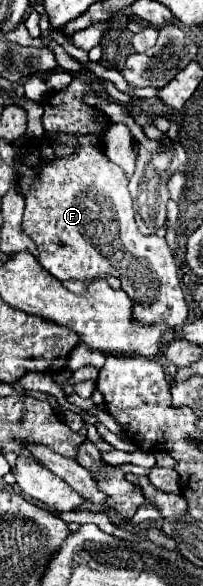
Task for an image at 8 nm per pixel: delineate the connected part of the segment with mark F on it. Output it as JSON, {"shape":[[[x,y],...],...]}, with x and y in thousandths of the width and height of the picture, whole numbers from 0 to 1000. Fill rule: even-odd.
{"shape":[[[232,229],[202,235],[202,253],[133,253],[94,270],[84,314],[123,334],[123,369],[113,392],[192,423],[202,454],[251,464],[281,478],[399,478],[448,481],[517,471],[576,471],[606,495],[655,512],[665,546],[704,553],[842,553],[892,560],[921,546],[921,515],[872,474],[872,457],[842,427],[783,403],[714,403],[685,396],[655,372],[655,348],[626,324],[626,304],[606,290],[557,280],[507,253],[478,253],[478,235],[458,232],[310,232]]]}

